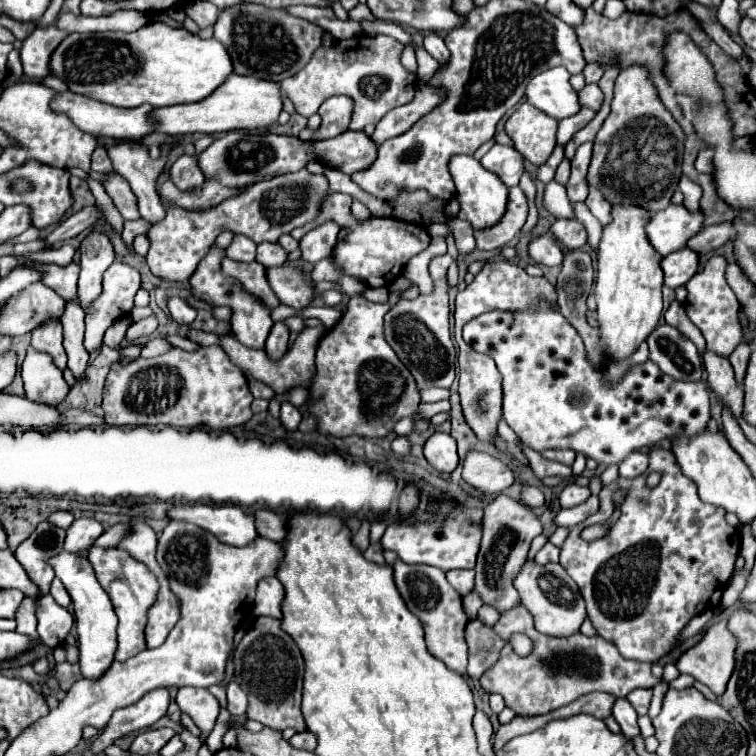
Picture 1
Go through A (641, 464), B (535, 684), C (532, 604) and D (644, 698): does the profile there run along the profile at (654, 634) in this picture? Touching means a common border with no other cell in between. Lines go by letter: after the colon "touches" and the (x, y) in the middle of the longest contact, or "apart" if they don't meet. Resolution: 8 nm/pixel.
A: touches (642, 473)
B: touches (620, 653)
C: touches (577, 587)
D: apart

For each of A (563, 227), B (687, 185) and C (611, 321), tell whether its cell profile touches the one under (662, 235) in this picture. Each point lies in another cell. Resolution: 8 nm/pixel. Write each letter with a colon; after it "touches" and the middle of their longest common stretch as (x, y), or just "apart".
A: apart
B: touches (688, 209)
C: touches (648, 239)

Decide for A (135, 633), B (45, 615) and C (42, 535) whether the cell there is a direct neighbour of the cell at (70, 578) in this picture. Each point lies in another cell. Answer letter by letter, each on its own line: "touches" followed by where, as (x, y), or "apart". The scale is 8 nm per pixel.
A: touches (111, 603)
B: touches (74, 620)
C: touches (51, 564)

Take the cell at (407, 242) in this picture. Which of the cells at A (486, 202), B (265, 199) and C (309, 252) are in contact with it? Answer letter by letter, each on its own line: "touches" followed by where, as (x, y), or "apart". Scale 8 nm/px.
A: apart
B: touches (315, 218)
C: touches (321, 224)

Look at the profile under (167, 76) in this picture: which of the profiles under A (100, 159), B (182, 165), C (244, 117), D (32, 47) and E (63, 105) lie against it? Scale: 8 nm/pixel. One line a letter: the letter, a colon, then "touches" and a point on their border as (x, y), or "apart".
A: apart
B: apart
C: touches (195, 101)
D: touches (53, 51)
E: touches (109, 103)

